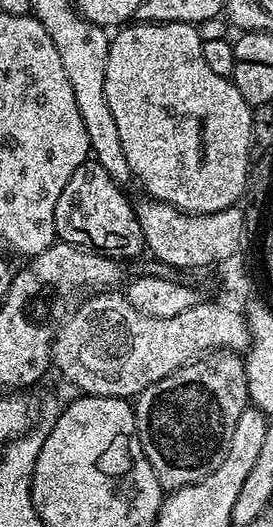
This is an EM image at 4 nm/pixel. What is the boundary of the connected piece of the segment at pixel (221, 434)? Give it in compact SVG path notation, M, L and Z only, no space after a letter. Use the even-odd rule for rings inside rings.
M212 352L201 356L141 392L134 402L136 431L146 460L150 460L158 476L161 491L171 492L183 486L193 486L207 474L213 474L222 460L226 460L238 420L249 406L244 358L236 352Z

